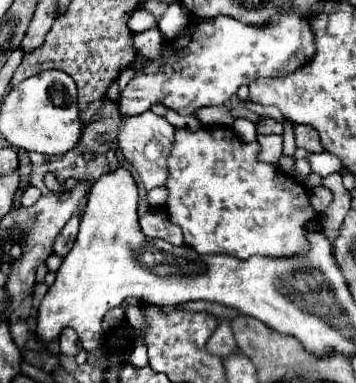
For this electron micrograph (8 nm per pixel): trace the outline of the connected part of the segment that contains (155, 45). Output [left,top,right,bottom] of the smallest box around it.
[135,27,163,59]

